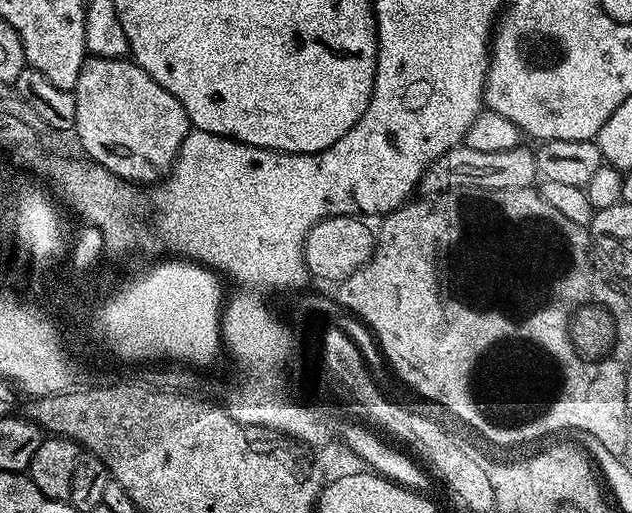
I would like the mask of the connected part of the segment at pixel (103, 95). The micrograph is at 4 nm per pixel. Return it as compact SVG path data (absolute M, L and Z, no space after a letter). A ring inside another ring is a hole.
M95 56L87 59L73 94L76 102L73 131L78 132L78 140L93 163L104 166L112 174L131 183L154 184L170 175L174 160L178 157L184 138L192 130L192 125L184 106L180 106L177 98L168 94L168 90L157 84L139 64L130 58L113 60Z

